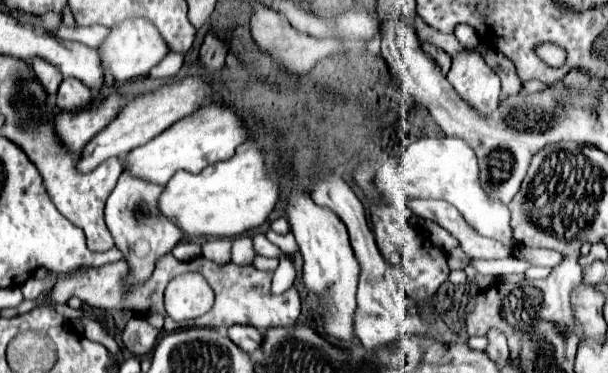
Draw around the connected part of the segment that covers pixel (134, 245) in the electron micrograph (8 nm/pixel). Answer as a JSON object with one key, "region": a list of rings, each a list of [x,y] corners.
{"region":[[[124,173],[118,179],[118,183],[106,203],[108,231],[114,237],[114,245],[124,253],[124,261],[128,263],[128,275],[124,277],[124,285],[146,283],[150,279],[150,275],[154,273],[158,259],[162,259],[166,253],[170,253],[172,247],[178,245],[182,239],[182,231],[156,211],[162,189],[164,187],[160,187],[160,185],[144,183],[142,179],[136,179],[132,175]]]}

